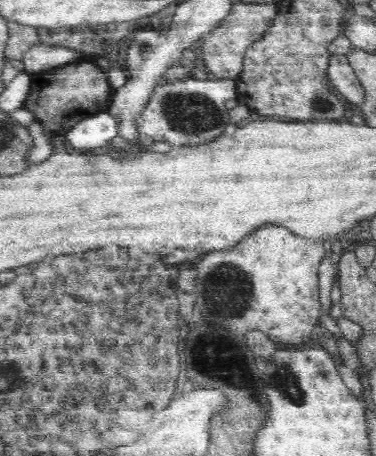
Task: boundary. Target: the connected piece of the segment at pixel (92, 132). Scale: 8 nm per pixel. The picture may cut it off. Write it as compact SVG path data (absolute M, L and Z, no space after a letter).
M111 111L89 115L70 127L64 140L68 148L77 153L114 145L118 141L117 121L111 116Z

